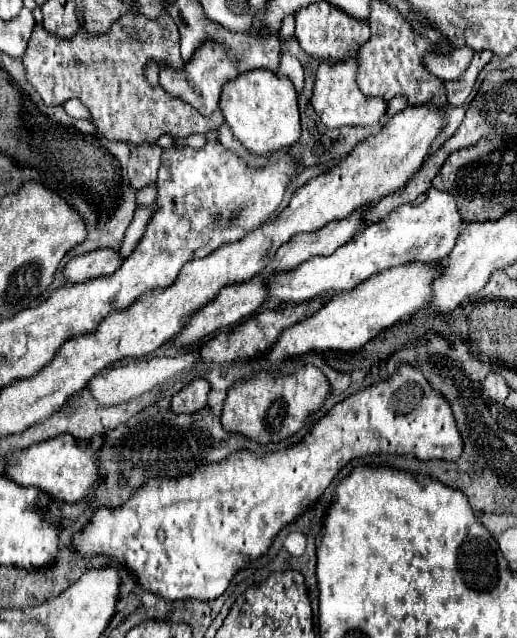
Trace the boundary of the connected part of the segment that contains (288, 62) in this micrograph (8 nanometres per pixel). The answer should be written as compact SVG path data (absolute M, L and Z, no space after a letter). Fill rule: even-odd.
M282 53L282 57L280 57L280 67L278 67L276 75L288 77L288 79L294 83L294 87L296 87L298 93L300 93L302 87L304 87L304 75L302 75L302 73L304 73L304 71L302 71L300 61L298 61L294 55L290 55L290 53Z

